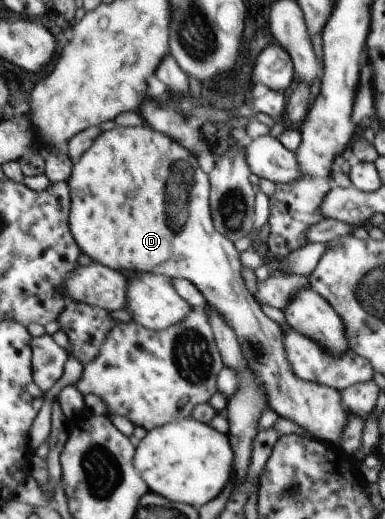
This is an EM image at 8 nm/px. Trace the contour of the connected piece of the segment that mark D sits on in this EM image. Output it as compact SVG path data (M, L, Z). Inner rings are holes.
M147 124L117 126L111 131L102 132L91 148L72 165L67 185L71 195L69 227L82 253L89 255L93 262L126 274L154 273L165 275L170 280L177 278L191 281L207 303L215 307L225 323L235 331L249 368L262 383L269 406L279 417L304 427L307 436L330 444L341 441L343 427L347 425L347 409L343 406L339 392L333 387L303 381L293 375L280 325L261 310L260 304L247 289L241 275L240 254L234 242L215 229L211 219L210 181L208 175L199 169L195 154L187 151L177 140L173 141L170 136L157 132Z

